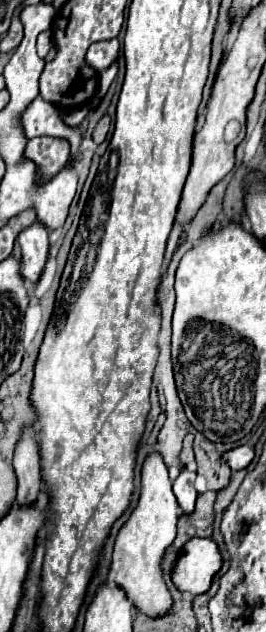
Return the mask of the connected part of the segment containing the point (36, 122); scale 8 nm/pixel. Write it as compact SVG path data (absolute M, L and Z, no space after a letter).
M37 96L29 108L23 114L23 128L27 138L35 136L63 136L71 144L71 154L77 156L79 152L79 142L81 142L81 132L79 128L69 128L65 122L57 116L57 110L45 102L41 96Z

